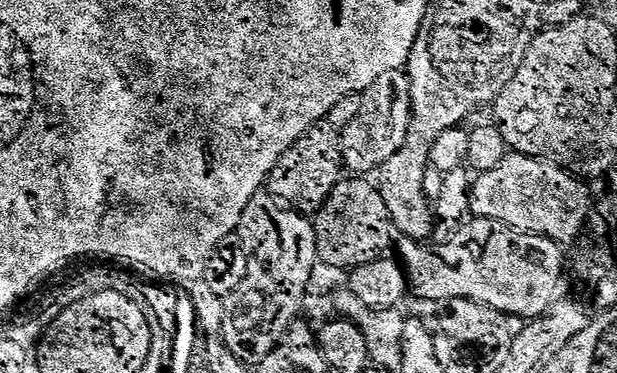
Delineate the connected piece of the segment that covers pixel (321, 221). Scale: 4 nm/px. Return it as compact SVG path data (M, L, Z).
M349 176L337 183L325 205L317 211L315 229L318 259L329 266L352 268L384 251L381 249L388 244L391 235L391 219L380 189L364 177Z

